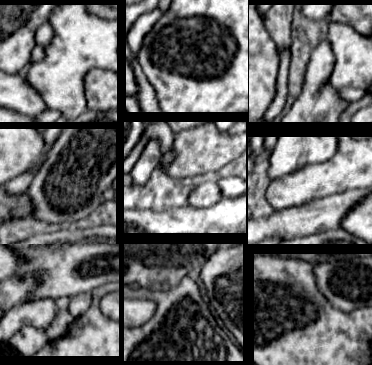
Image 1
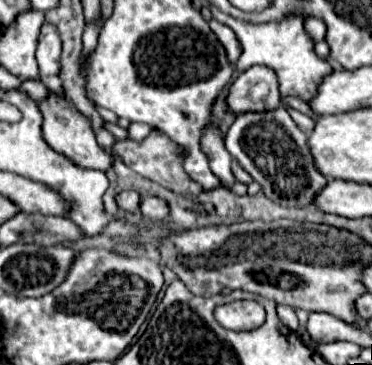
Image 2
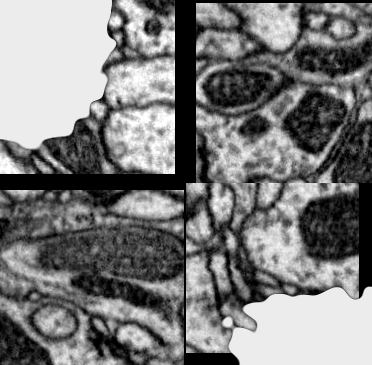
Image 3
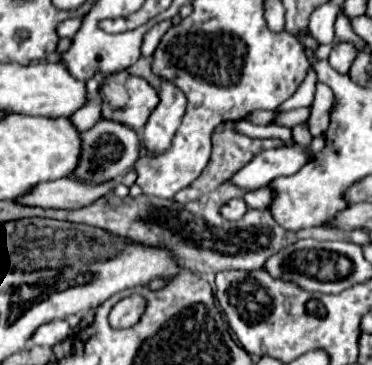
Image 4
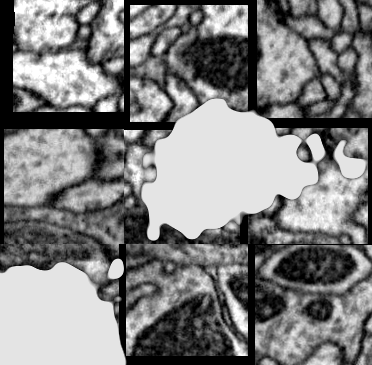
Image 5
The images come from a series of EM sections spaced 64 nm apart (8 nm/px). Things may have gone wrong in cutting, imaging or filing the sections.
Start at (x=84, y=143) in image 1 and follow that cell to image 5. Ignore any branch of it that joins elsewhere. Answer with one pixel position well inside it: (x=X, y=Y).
(x=116, y=153)

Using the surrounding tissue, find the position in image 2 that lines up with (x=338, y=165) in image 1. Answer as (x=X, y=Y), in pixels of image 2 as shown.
(x=33, y=150)

